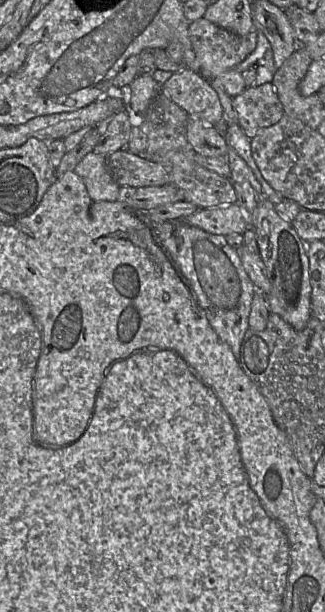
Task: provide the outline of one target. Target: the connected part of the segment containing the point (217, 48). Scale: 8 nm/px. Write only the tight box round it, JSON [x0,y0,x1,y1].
[188,17,257,98]

